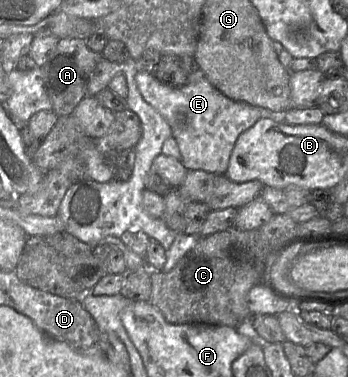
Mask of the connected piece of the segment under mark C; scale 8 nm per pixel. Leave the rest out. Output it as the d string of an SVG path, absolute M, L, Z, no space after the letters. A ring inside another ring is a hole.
M279 214L254 230L239 230L233 226L222 232L199 237L195 246L171 271L151 271L150 304L171 324L207 324L237 328L245 319L252 316L249 309L249 292L263 281L267 258L275 253L275 260L283 252L296 235L297 225L287 214Z

